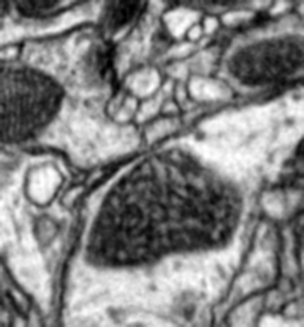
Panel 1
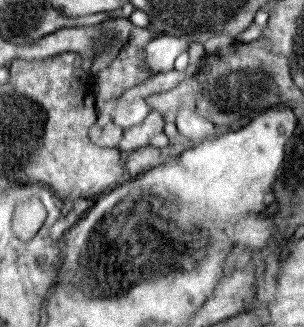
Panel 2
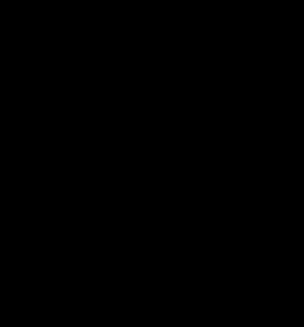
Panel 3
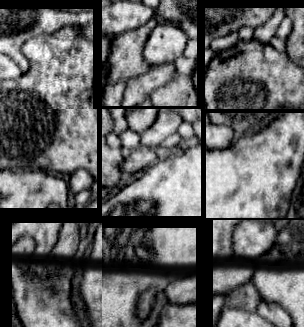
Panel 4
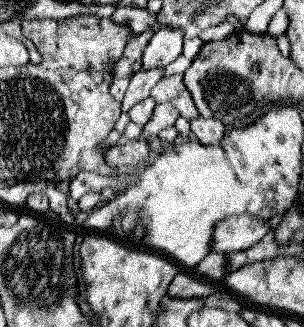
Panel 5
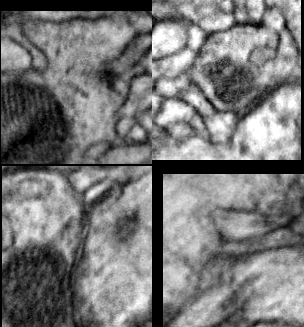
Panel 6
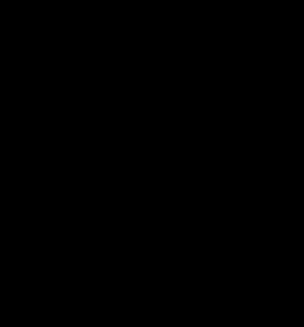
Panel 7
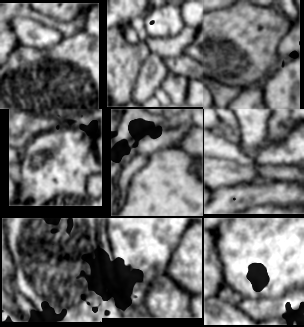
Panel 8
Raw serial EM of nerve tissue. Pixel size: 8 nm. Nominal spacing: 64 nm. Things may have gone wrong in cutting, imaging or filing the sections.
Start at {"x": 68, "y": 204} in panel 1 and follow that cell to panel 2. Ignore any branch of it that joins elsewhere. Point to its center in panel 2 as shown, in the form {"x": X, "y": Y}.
{"x": 67, "y": 222}

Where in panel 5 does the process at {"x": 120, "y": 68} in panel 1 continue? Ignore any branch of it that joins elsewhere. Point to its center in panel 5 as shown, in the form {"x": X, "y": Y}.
{"x": 132, "y": 63}

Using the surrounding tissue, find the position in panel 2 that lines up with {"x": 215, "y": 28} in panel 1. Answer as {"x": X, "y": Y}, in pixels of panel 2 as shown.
{"x": 200, "y": 56}

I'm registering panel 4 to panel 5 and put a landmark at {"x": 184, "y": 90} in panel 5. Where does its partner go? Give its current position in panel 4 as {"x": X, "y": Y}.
{"x": 186, "y": 95}

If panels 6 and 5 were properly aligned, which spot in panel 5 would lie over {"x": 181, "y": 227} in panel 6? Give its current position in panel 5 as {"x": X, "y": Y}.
{"x": 170, "y": 236}

